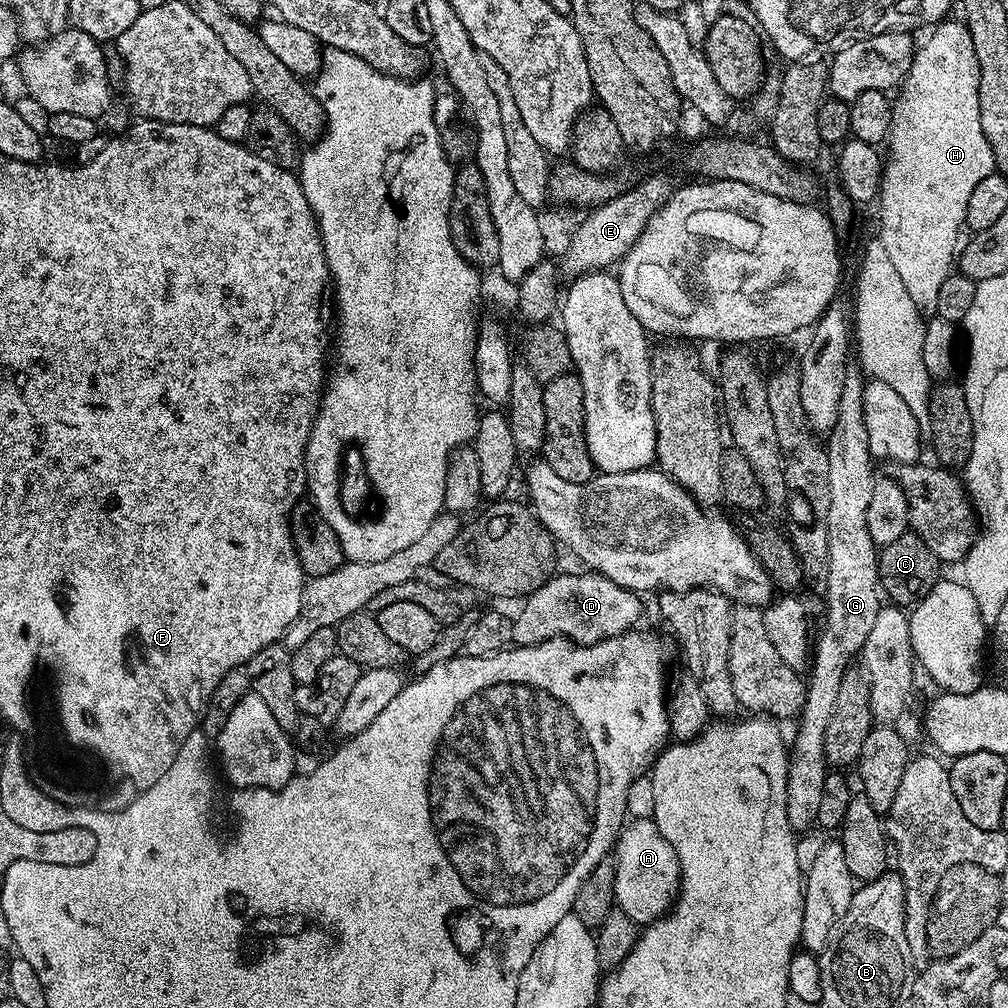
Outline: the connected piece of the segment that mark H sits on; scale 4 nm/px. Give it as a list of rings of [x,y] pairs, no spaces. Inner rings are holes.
[[[945,18],[931,29],[924,45],[915,49],[910,70],[894,96],[892,124],[886,139],[888,154],[883,165],[878,205],[880,204],[880,232],[878,239],[886,246],[892,275],[902,278],[906,294],[918,306],[921,316],[936,315],[938,293],[942,282],[953,271],[954,257],[958,252],[956,239],[960,228],[965,227],[966,202],[974,186],[994,171],[996,163],[982,134],[982,122],[978,110],[978,58],[974,58],[974,42],[970,38],[967,24],[959,19]]]

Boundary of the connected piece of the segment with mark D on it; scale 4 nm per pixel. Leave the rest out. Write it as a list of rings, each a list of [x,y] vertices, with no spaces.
[[[591,570],[581,571],[581,576],[578,573],[572,572],[569,576],[560,576],[561,574],[553,575],[551,580],[547,580],[542,586],[538,586],[538,590],[534,590],[529,594],[528,597],[523,601],[524,604],[520,608],[520,613],[515,613],[513,622],[512,622],[512,644],[516,646],[523,646],[525,644],[541,644],[547,640],[555,640],[557,638],[563,638],[565,640],[572,641],[573,644],[596,644],[600,640],[605,640],[611,636],[620,636],[621,633],[627,632],[629,630],[635,629],[636,624],[640,620],[640,600],[641,597],[635,592],[631,592],[629,588],[623,588],[618,586],[614,582],[610,582],[610,578],[601,576],[600,573],[594,572]]]

